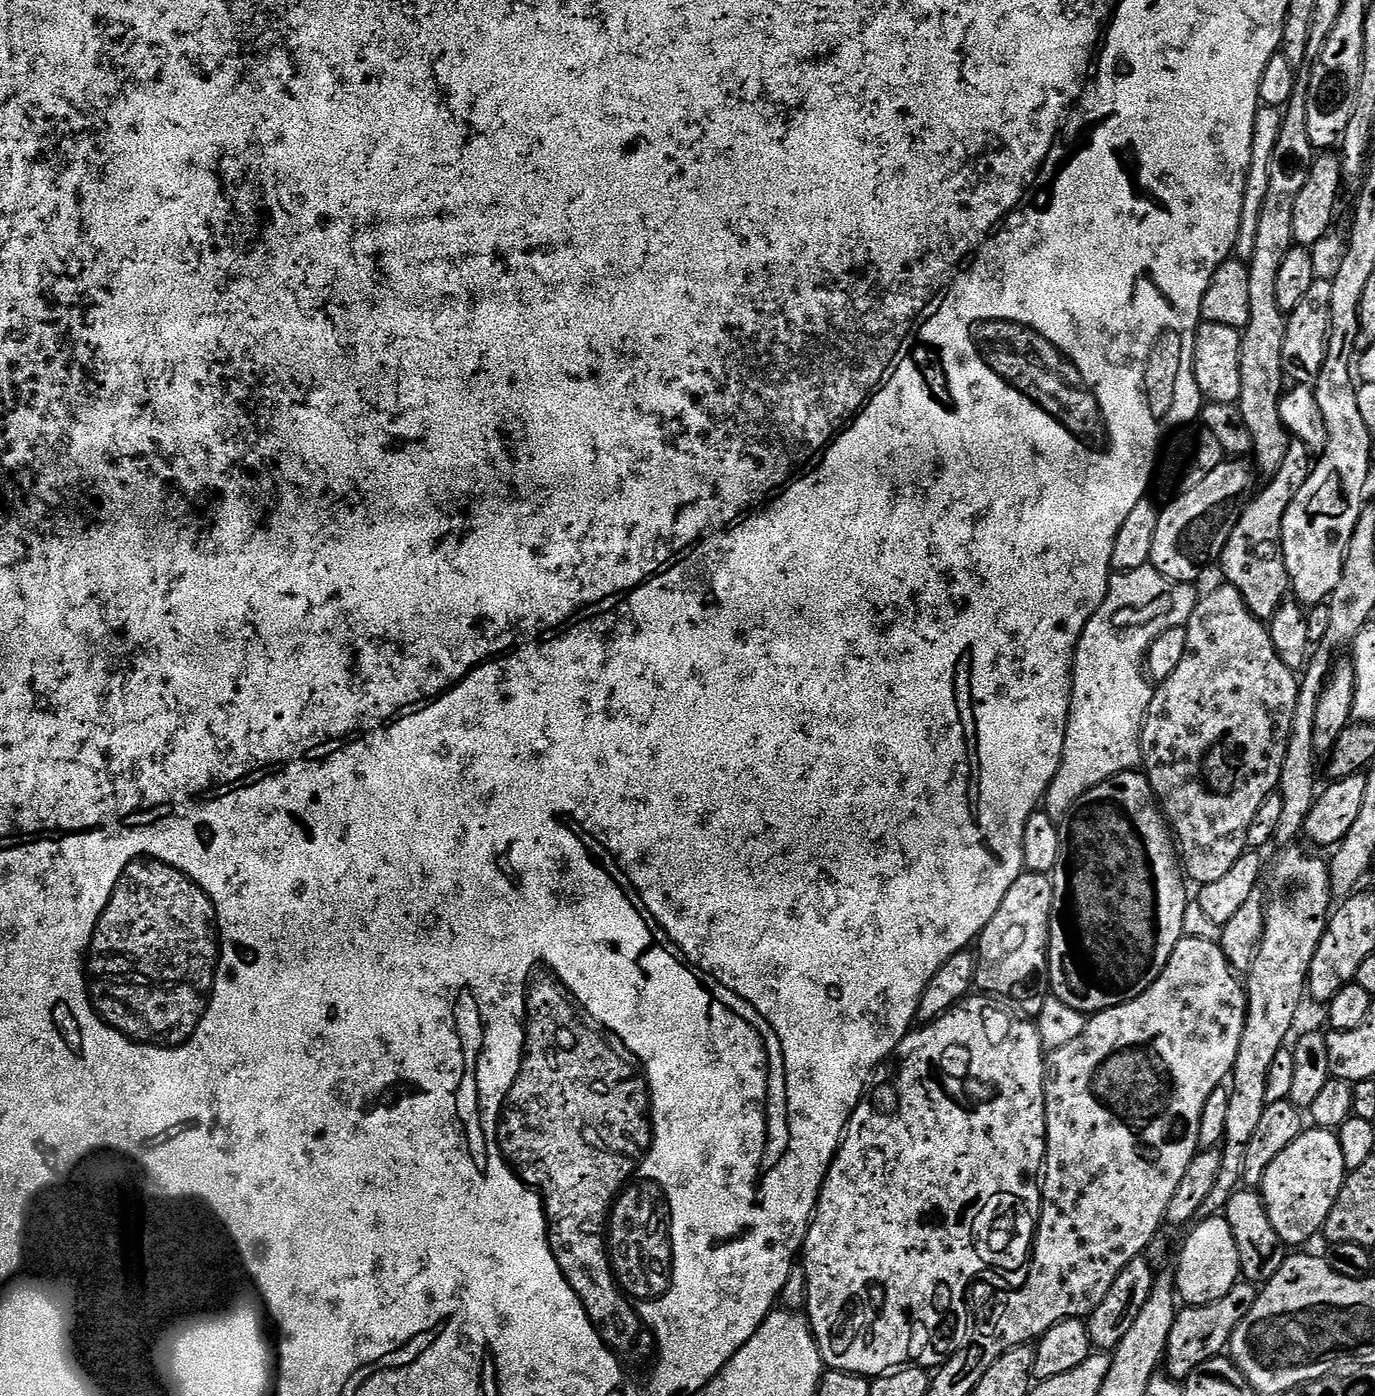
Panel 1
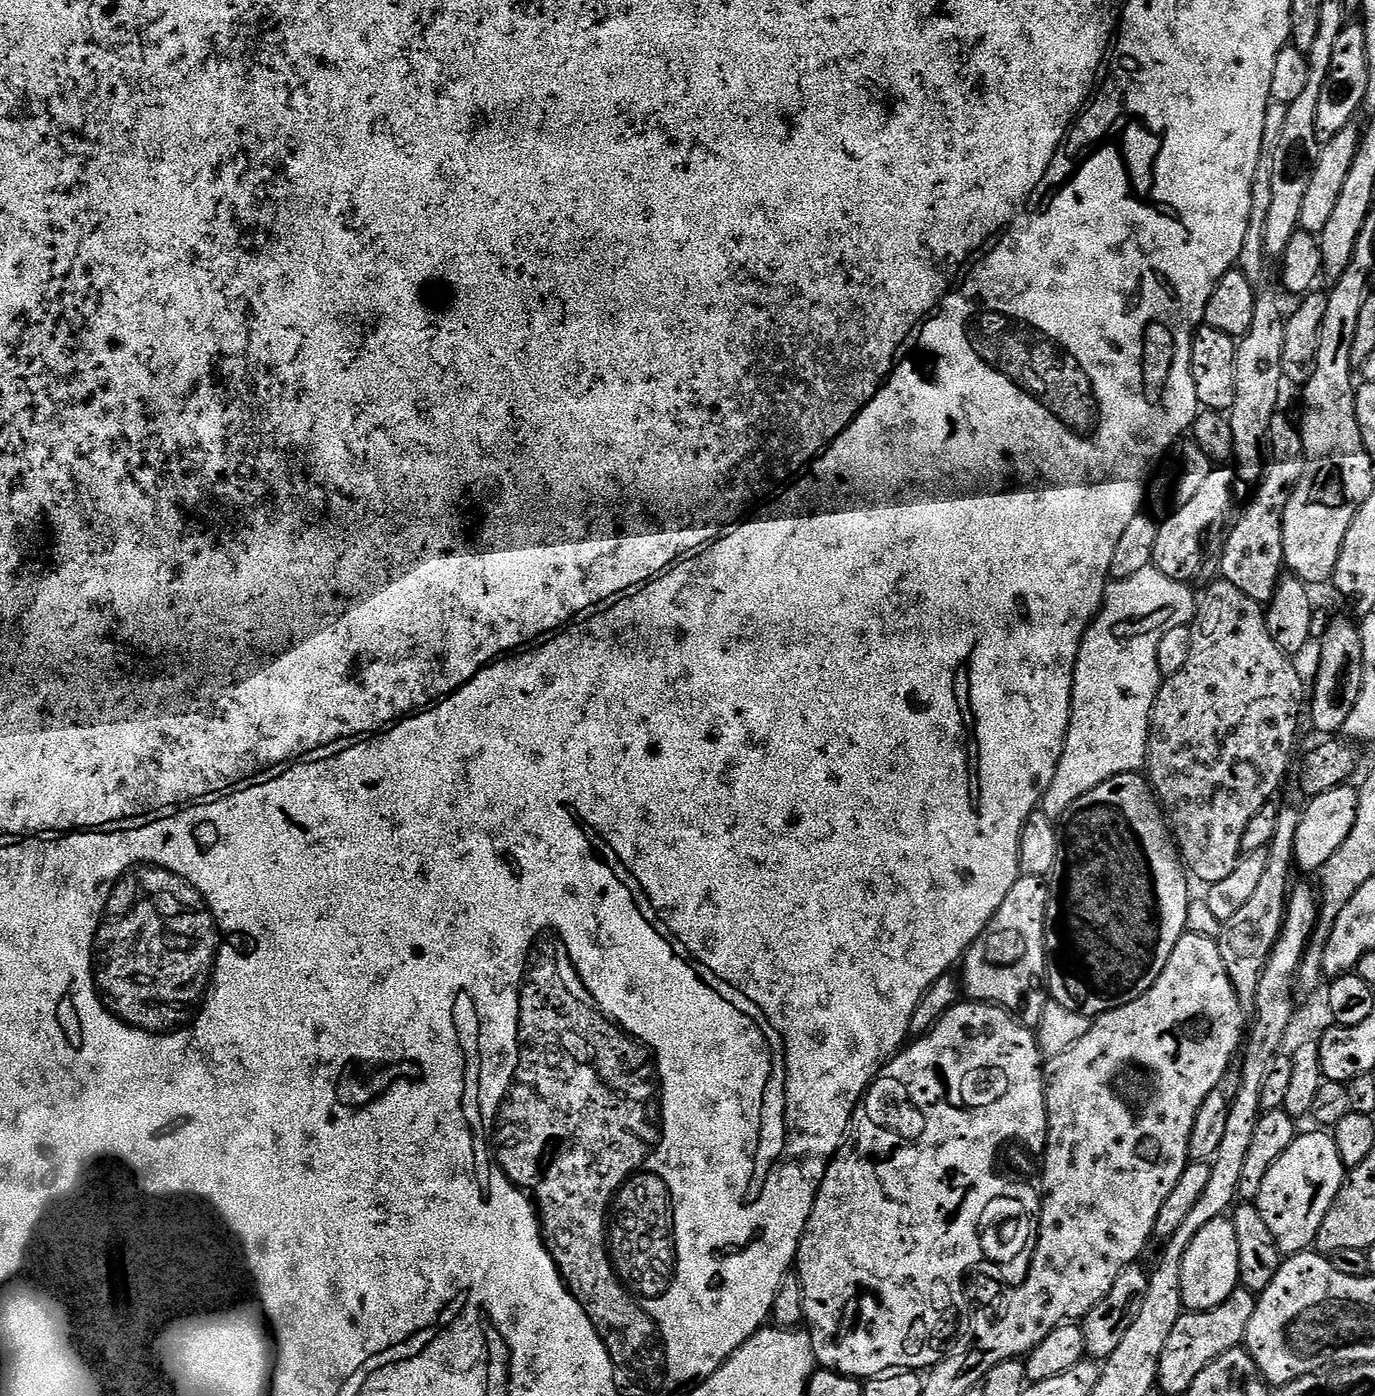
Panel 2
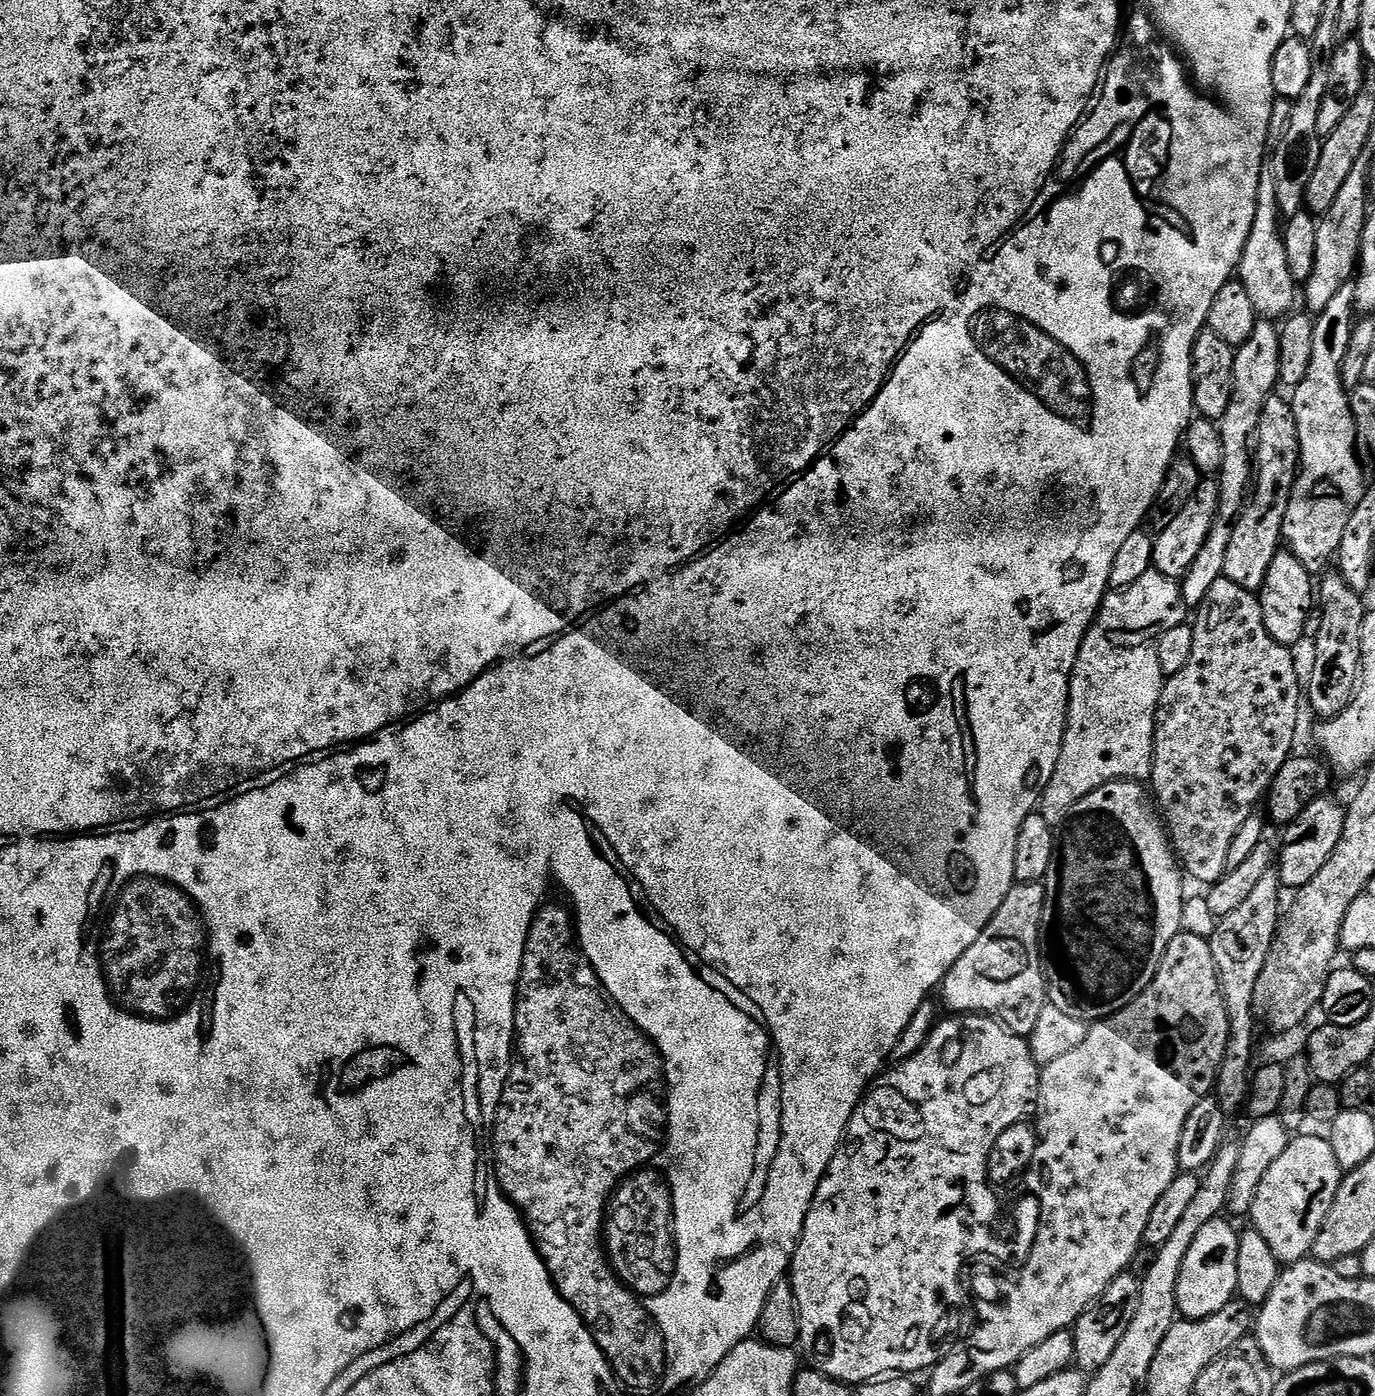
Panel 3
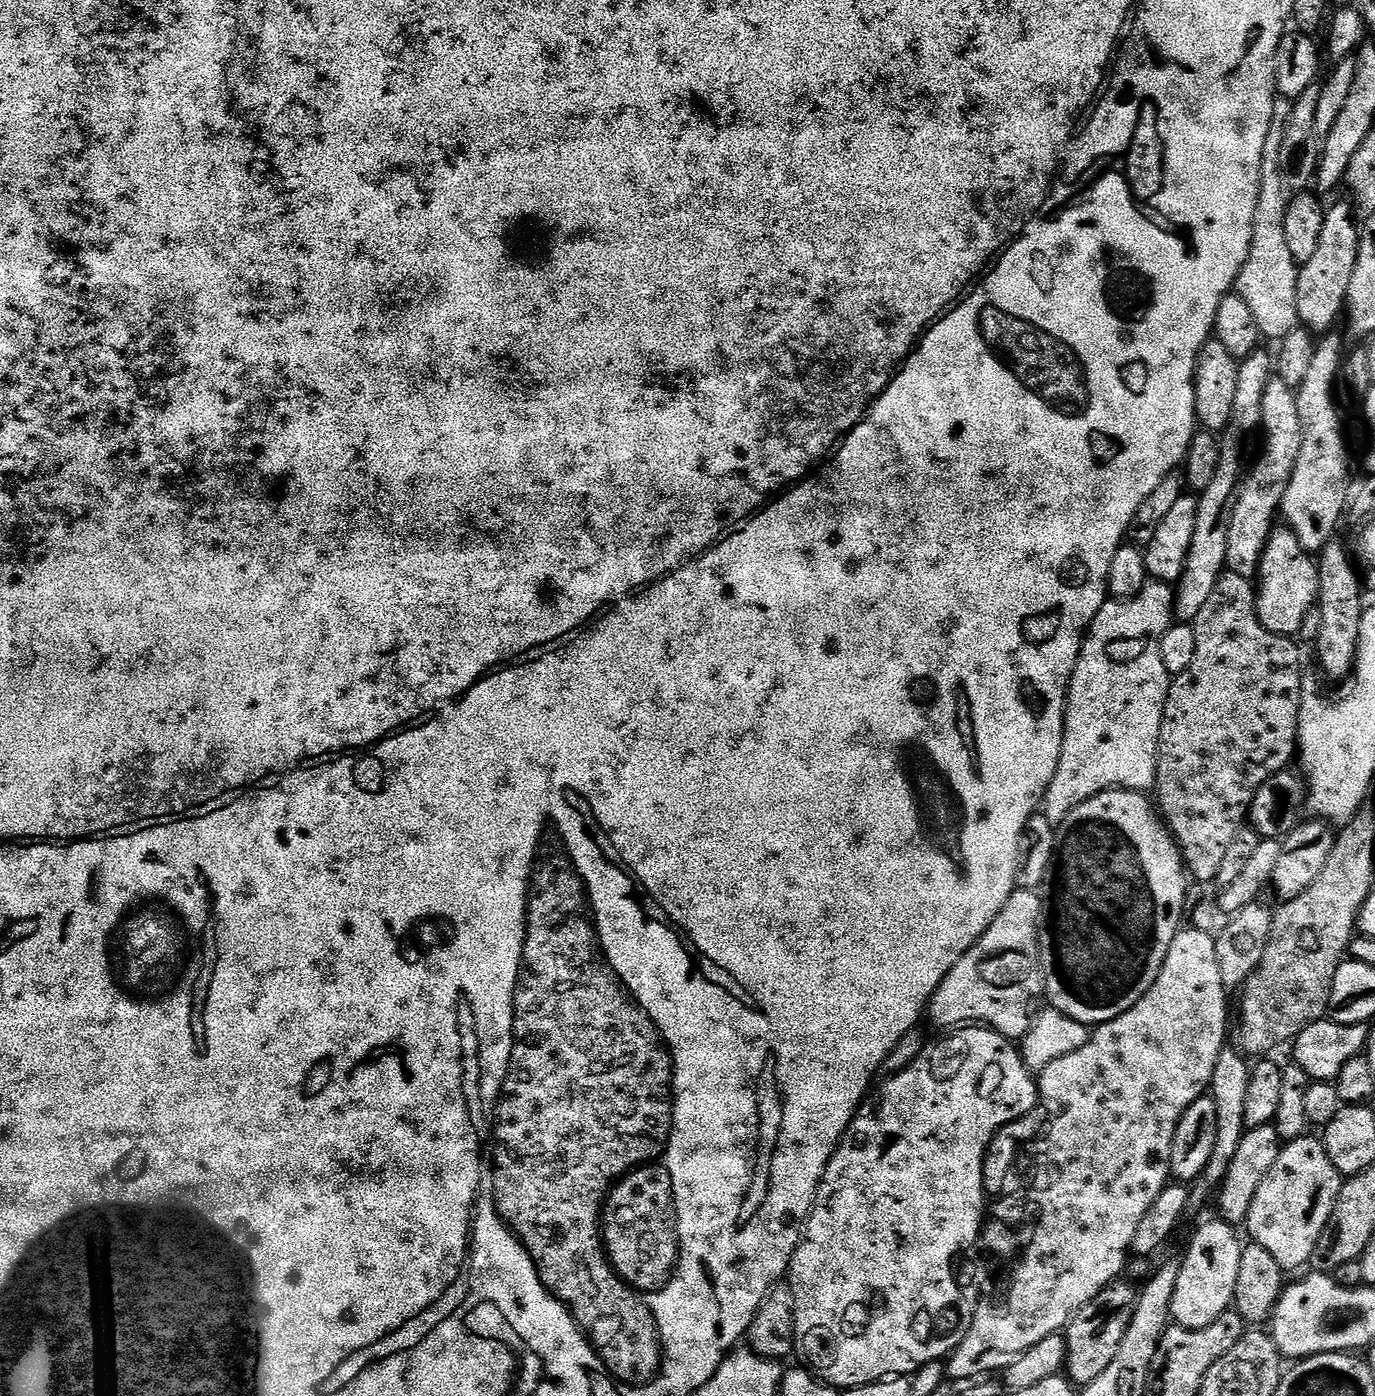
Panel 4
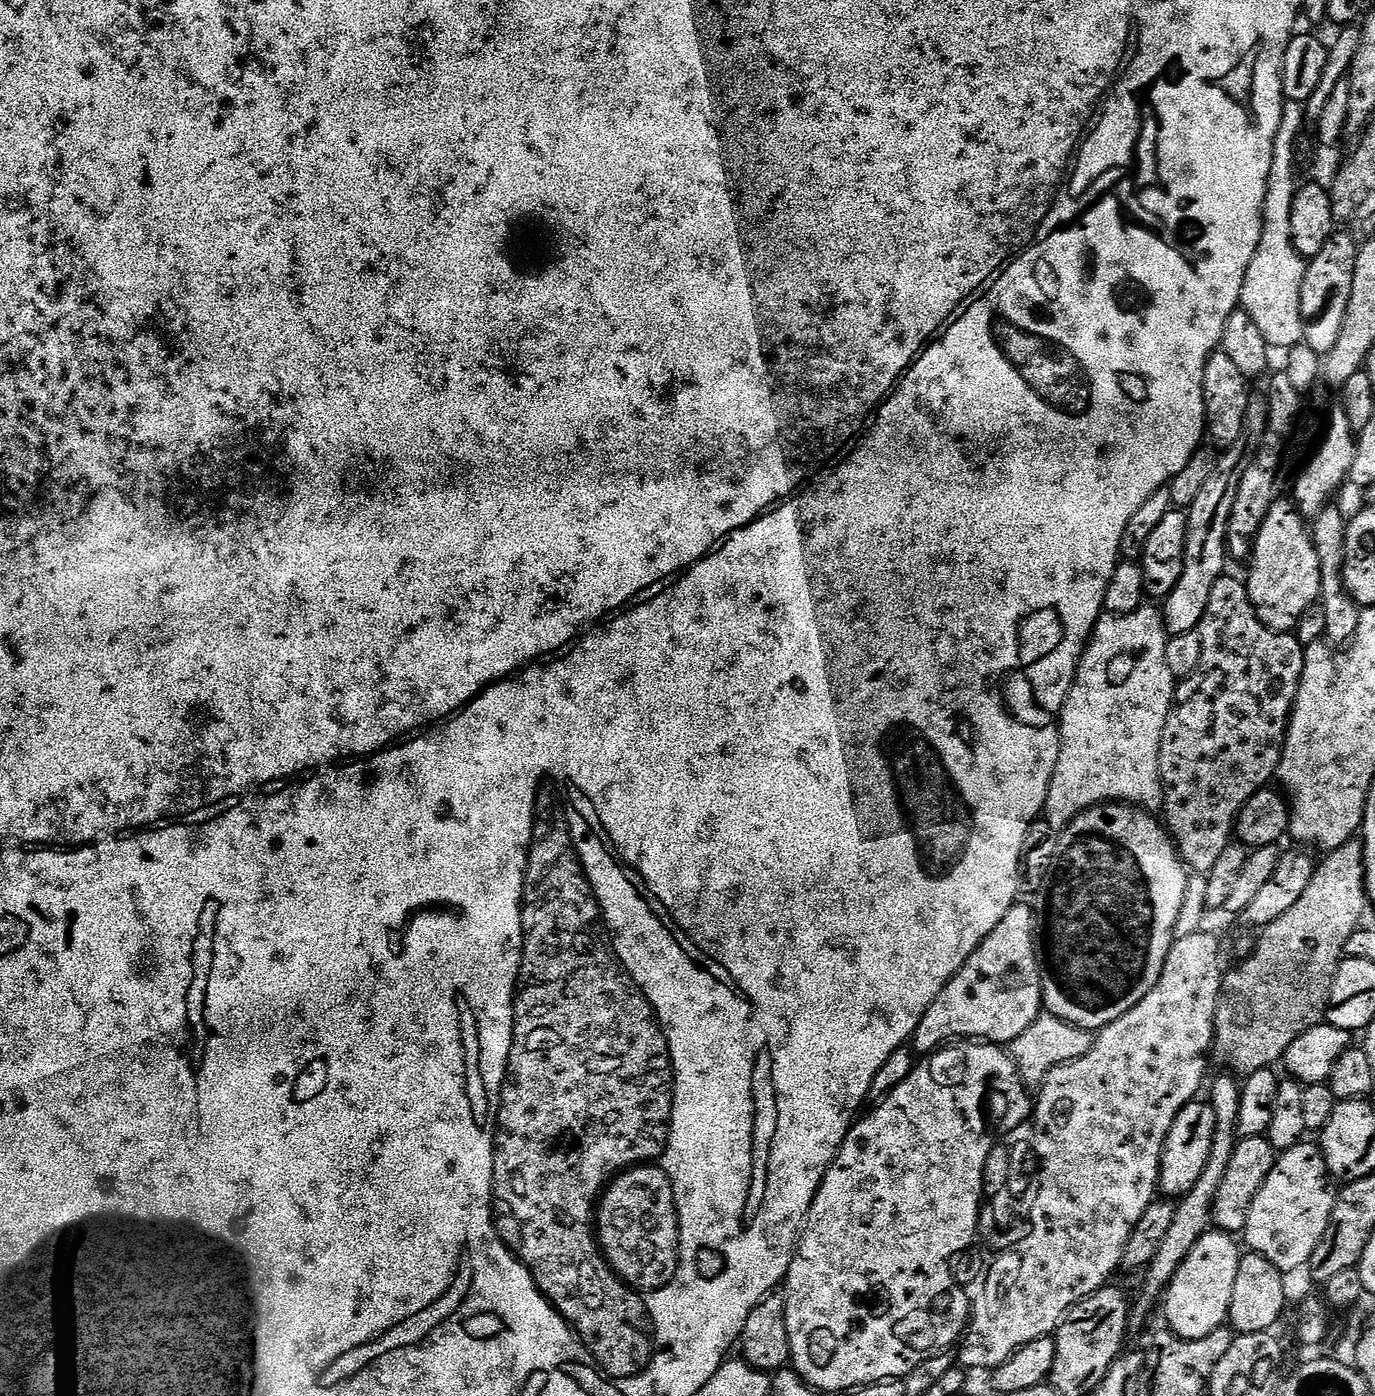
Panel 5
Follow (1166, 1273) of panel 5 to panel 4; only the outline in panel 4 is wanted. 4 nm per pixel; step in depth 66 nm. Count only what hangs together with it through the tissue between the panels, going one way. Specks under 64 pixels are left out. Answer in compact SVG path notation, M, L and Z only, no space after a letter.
M1225 1046L1218 1054L1218 1062L1214 1062L1210 1095L1214 1107L1218 1109L1218 1134L1214 1142L1214 1154L1210 1154L1210 1162L1206 1162L1206 1170L1202 1170L1202 1174L1191 1185L1188 1194L1188 1207L1192 1210L1202 1207L1207 1202L1208 1195L1211 1192L1213 1195L1219 1189L1220 1184L1226 1178L1226 1170L1230 1170L1230 1162L1234 1162L1234 1153L1238 1150L1238 1142L1242 1142L1246 1131L1244 1126L1246 1122L1246 1094L1250 1087L1252 1064L1243 1051L1233 1048Z

